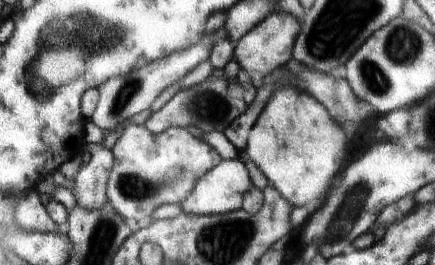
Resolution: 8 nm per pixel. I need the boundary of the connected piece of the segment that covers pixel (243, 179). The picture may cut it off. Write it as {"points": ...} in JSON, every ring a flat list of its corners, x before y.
{"points":[[224,160,224,164,220,163,220,168,208,171,208,176,204,176,200,184,196,184,196,192,192,192,192,196,188,196,179,206,184,213,193,215,217,215,239,211,243,208,243,200,252,190,250,186,250,176,244,164,238,160]]}

